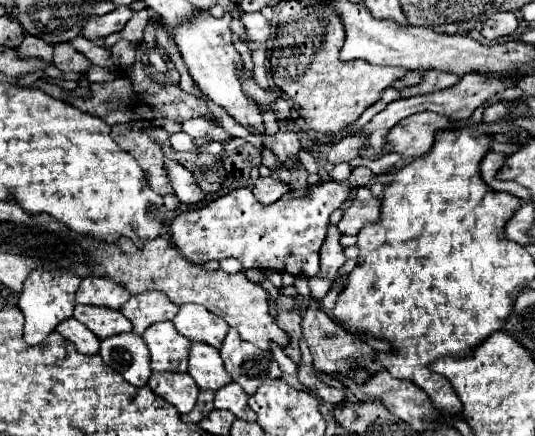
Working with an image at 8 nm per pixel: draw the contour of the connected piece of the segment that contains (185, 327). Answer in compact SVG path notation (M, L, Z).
M184 304L176 318L174 318L176 330L186 336L192 342L204 342L220 350L230 326L220 316L214 316L206 308L198 304Z

